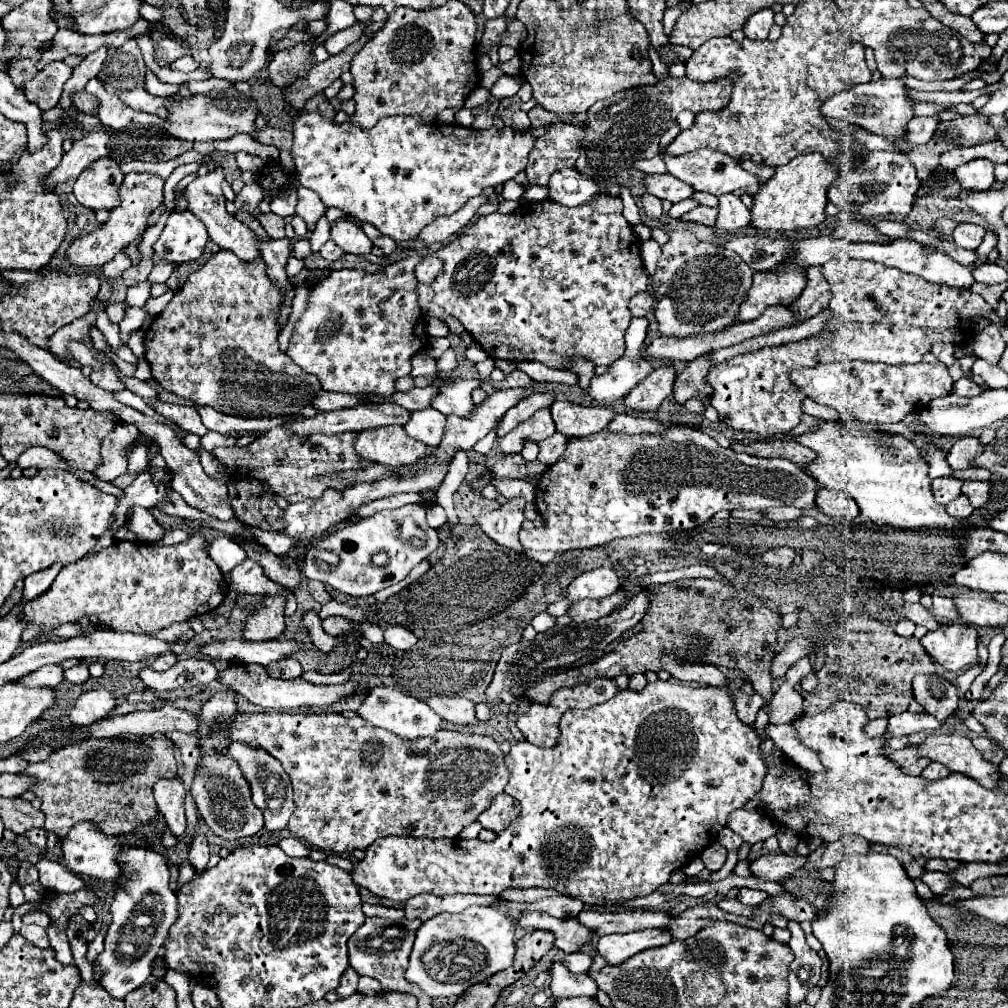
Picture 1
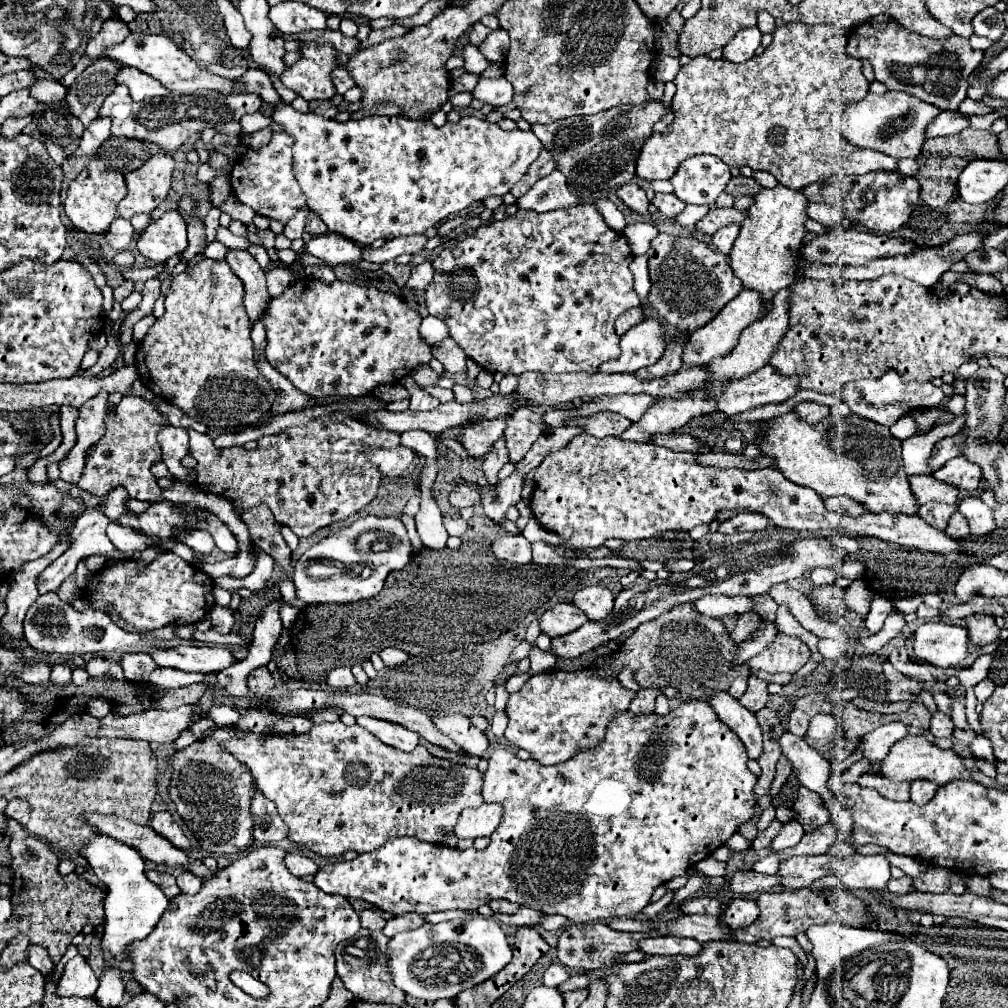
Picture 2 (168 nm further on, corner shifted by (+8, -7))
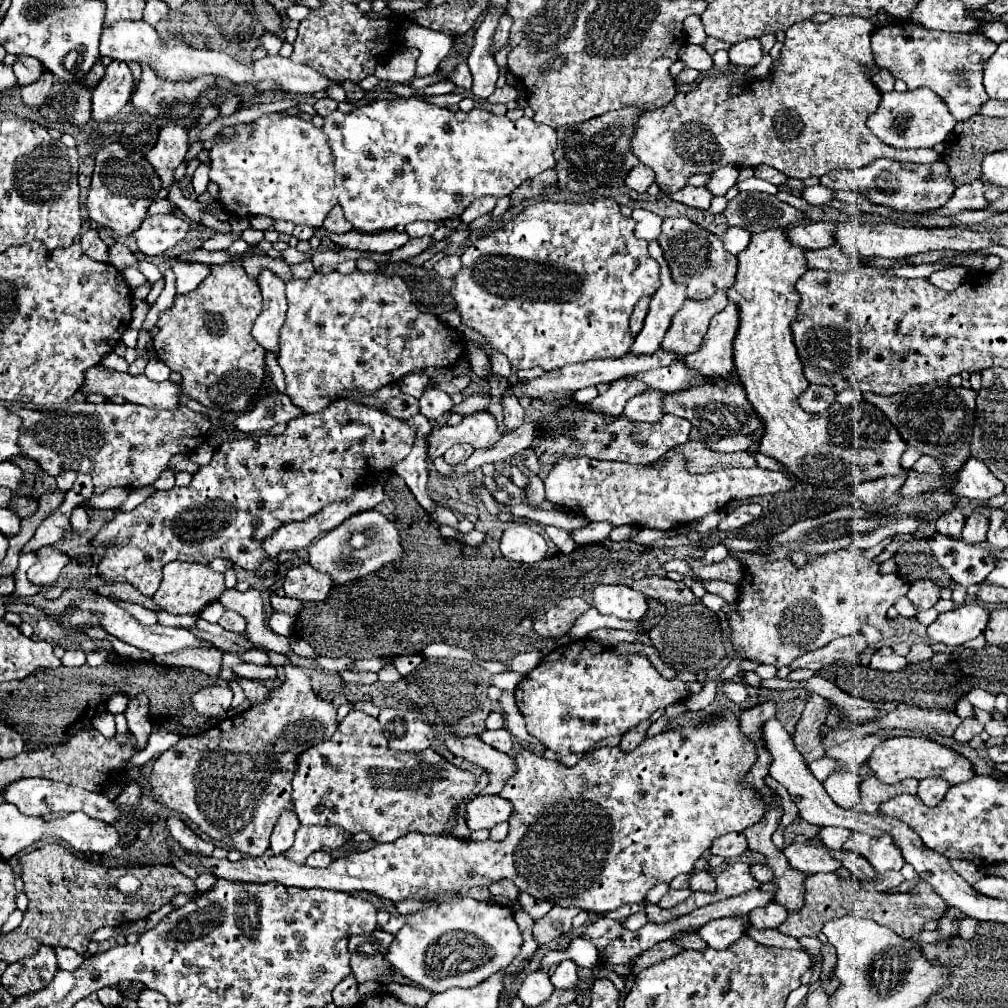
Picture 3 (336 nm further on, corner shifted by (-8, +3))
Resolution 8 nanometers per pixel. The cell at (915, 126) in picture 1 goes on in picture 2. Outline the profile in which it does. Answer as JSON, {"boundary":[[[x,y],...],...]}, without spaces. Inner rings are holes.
{"boundary":[[[940,112],[940,114],[936,116],[936,120],[928,124],[924,136],[926,136],[926,138],[948,136],[948,134],[962,132],[964,128],[968,128],[966,116],[962,116],[962,114],[958,114],[958,112]]]}

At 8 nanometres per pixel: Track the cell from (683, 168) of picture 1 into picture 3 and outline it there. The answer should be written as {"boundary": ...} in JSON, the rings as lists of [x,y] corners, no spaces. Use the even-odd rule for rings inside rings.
{"boundary":[[[736,166],[720,168],[720,170],[712,172],[712,178],[708,182],[708,188],[712,190],[712,194],[724,196],[736,184],[736,178],[738,178],[738,168]]]}

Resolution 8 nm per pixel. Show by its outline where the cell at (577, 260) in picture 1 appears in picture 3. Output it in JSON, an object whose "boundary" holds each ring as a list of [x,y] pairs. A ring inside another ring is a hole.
{"boundary":[[[600,198],[592,204],[554,204],[554,202],[538,202],[518,214],[516,220],[508,222],[500,230],[480,238],[478,242],[470,244],[462,254],[462,270],[454,276],[452,296],[456,298],[456,310],[462,314],[462,324],[480,332],[494,350],[502,352],[514,368],[544,368],[544,370],[558,370],[562,366],[574,362],[588,362],[596,358],[620,358],[624,356],[634,338],[628,334],[628,318],[642,296],[652,296],[658,286],[658,262],[648,254],[648,242],[636,240],[634,236],[634,220],[620,214],[620,206],[612,198]]]}

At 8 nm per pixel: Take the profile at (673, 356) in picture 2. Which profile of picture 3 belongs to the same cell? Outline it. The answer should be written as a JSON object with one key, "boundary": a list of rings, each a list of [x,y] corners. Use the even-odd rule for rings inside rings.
{"boundary":[[[718,290],[716,294],[712,294],[712,298],[706,298],[702,302],[686,298],[682,308],[672,316],[672,324],[662,340],[662,348],[676,350],[680,358],[696,352],[702,344],[702,336],[708,330],[710,318],[722,312],[726,304],[728,298],[724,290]]]}

